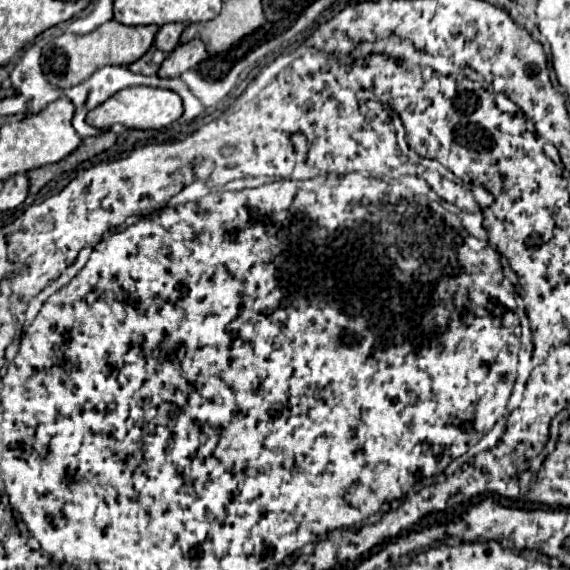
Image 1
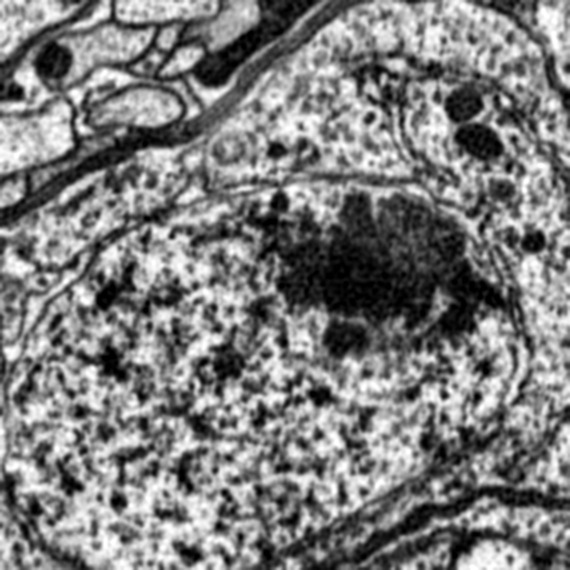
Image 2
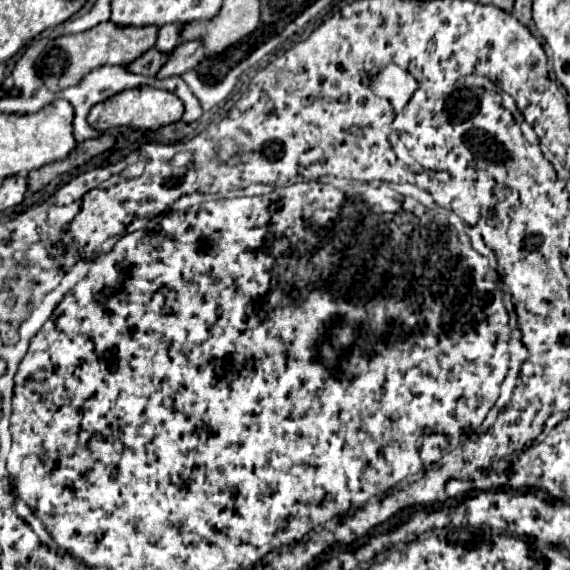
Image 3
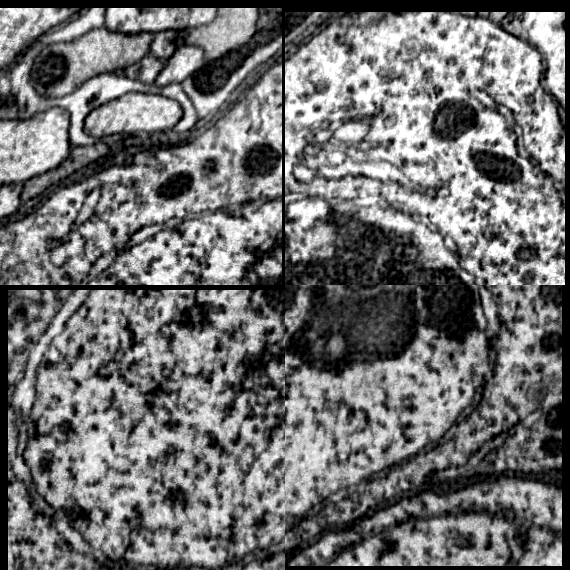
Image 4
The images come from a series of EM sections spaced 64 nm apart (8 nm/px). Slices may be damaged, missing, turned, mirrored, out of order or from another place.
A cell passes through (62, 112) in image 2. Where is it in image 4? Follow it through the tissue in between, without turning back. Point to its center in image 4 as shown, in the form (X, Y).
(11, 151)

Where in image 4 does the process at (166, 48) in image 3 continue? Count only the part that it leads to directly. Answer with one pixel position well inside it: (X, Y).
(165, 45)

